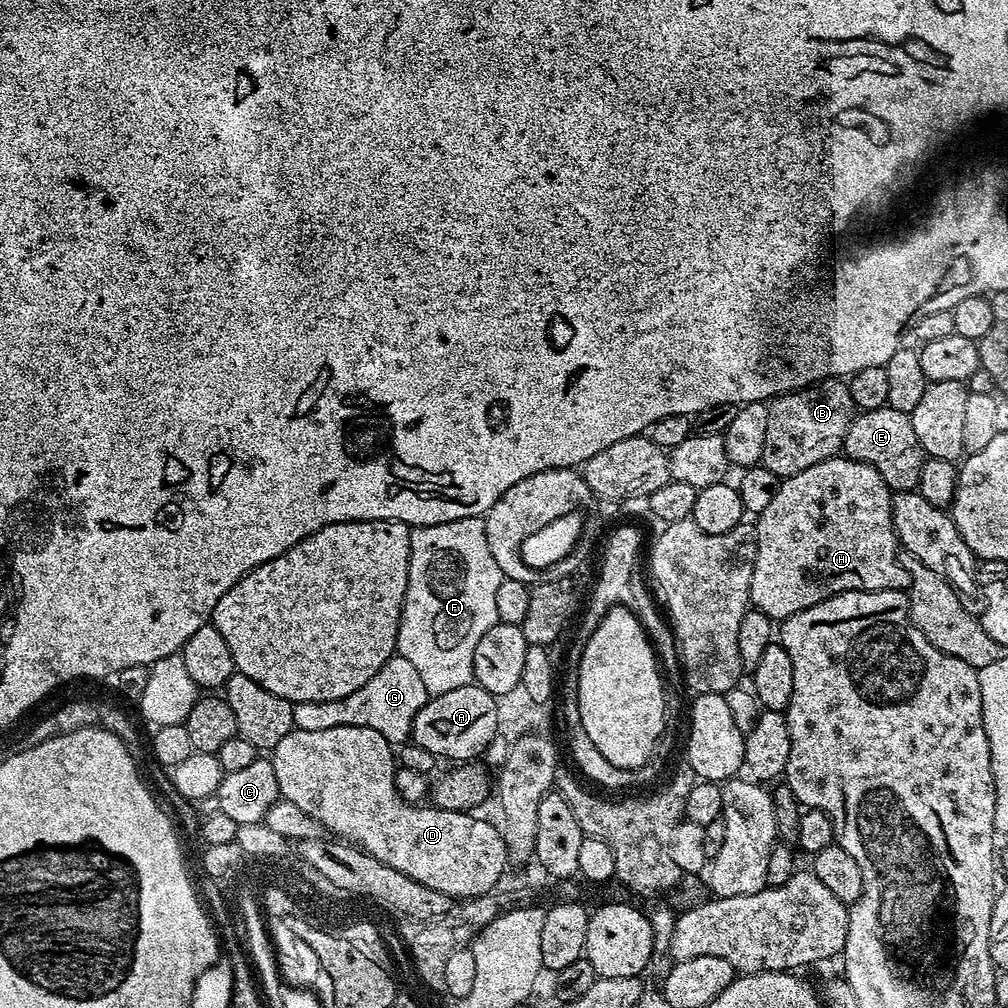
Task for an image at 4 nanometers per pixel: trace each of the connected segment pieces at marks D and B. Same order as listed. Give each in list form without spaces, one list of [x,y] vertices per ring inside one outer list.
[[[334,726],[331,730],[302,730],[301,728],[293,728],[291,732],[286,734],[286,738],[282,738],[282,742],[278,742],[278,746],[274,746],[270,750],[270,759],[274,766],[274,778],[278,778],[280,795],[283,799],[294,802],[294,806],[298,806],[298,810],[306,810],[306,814],[310,814],[333,837],[343,838],[345,841],[355,844],[356,847],[363,848],[364,851],[369,852],[374,858],[386,862],[386,866],[390,866],[394,870],[414,878],[414,882],[422,882],[422,886],[426,886],[430,890],[438,890],[442,894],[453,898],[484,895],[487,892],[493,891],[501,883],[499,880],[504,876],[504,867],[509,867],[508,847],[504,841],[503,831],[497,825],[495,828],[490,821],[476,816],[480,814],[473,814],[468,810],[455,812],[454,810],[446,810],[445,808],[437,808],[435,806],[424,808],[425,806],[407,804],[400,797],[398,790],[394,786],[398,760],[394,755],[393,745],[389,744],[386,738],[382,738],[382,734],[378,734],[378,730],[370,730],[366,726]]]
[[[840,378],[808,382],[803,388],[793,388],[785,392],[784,395],[775,397],[768,404],[766,446],[762,446],[760,464],[781,478],[793,476],[802,470],[810,470],[810,466],[828,460],[843,449],[846,430],[850,430],[850,422],[857,412],[854,398],[850,398],[848,385]]]

